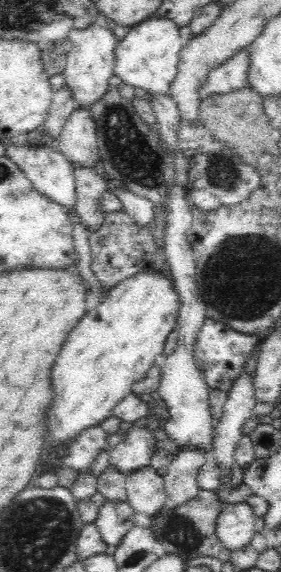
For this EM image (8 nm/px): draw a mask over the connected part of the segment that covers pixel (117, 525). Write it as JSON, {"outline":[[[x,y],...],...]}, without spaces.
{"outline":[[[106,499],[100,506],[94,522],[109,551],[112,551],[123,534],[135,525],[135,515],[135,508],[127,500]]]}

